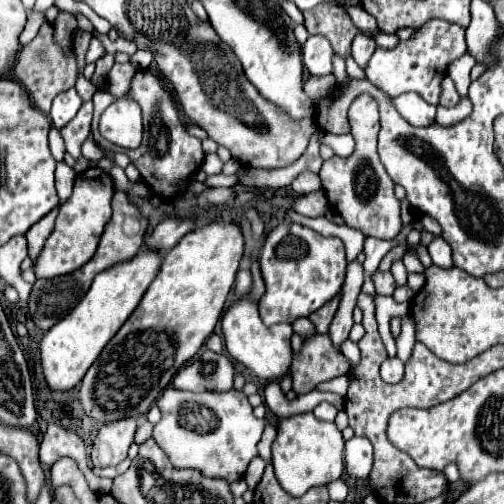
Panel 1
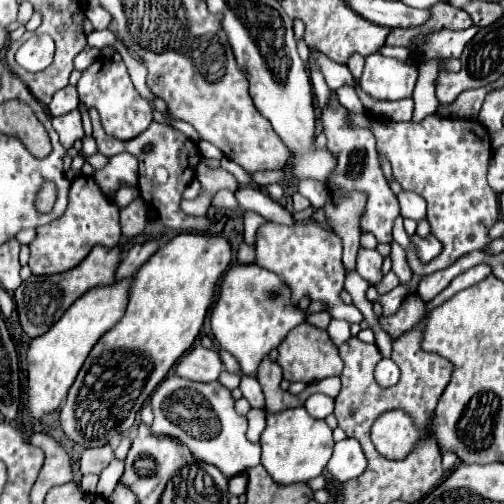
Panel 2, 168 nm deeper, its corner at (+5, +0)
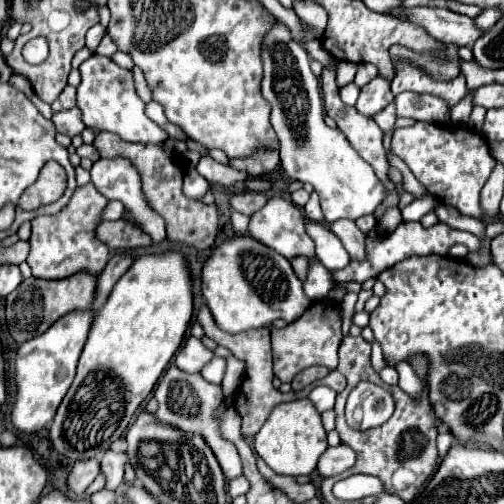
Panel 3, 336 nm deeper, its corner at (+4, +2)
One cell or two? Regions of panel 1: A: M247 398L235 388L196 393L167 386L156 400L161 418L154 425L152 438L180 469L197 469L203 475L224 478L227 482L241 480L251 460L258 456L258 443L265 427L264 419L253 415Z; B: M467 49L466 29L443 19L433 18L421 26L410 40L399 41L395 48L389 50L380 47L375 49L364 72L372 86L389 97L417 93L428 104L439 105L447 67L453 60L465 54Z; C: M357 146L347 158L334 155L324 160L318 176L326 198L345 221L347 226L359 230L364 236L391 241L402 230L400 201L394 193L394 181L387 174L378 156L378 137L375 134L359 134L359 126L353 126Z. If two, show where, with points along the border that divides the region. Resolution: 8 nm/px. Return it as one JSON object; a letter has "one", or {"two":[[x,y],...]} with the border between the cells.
{"A":"one","B":"one","C":"one"}

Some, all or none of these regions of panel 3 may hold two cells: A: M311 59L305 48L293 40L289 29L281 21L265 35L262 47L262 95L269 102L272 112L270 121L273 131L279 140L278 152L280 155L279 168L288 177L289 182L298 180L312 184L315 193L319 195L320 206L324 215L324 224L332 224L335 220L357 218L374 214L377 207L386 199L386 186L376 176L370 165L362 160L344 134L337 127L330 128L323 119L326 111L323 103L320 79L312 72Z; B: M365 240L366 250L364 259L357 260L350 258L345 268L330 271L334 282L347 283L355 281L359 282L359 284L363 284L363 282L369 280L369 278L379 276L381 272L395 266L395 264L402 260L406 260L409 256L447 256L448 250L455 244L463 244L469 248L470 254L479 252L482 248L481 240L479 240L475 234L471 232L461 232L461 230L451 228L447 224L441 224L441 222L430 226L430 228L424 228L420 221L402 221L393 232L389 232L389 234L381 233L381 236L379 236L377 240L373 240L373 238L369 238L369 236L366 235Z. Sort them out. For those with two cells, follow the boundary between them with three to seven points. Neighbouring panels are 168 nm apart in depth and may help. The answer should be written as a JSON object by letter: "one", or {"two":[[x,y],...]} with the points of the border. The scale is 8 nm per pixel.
{"A":"one","B":"one"}

